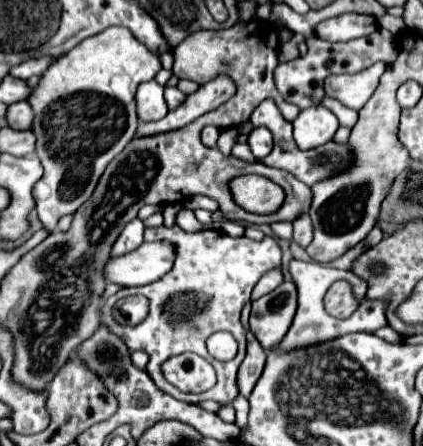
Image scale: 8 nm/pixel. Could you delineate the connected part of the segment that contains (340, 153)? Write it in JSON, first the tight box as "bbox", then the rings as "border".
{"bbox":[250,100,354,186],"border":[[[264,100],[254,110],[250,122],[254,122],[254,126],[268,128],[272,132],[272,136],[274,136],[274,148],[272,148],[272,152],[266,158],[262,158],[260,162],[264,162],[266,166],[274,166],[274,168],[280,168],[280,170],[286,170],[286,172],[294,174],[306,186],[312,186],[312,184],[316,184],[320,180],[326,180],[326,178],[332,178],[332,176],[344,172],[346,168],[350,168],[350,164],[354,164],[354,152],[352,152],[352,148],[348,144],[338,144],[334,140],[326,142],[320,148],[308,150],[308,152],[300,150],[294,144],[294,138],[292,138],[292,124],[282,118],[282,114],[278,112],[278,108],[276,108],[276,104],[272,100]]]}

